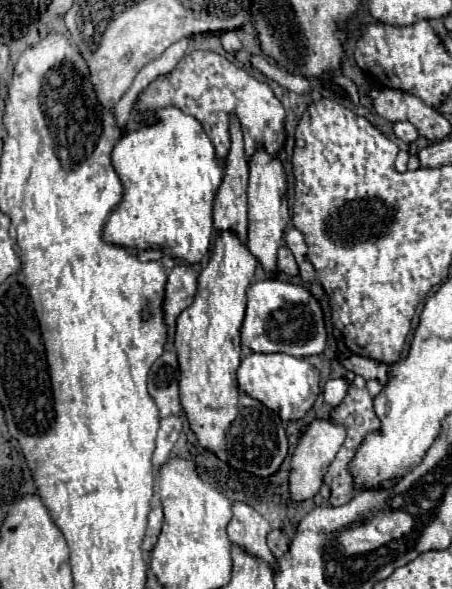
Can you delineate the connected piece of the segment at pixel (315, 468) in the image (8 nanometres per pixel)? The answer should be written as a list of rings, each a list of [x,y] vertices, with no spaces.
[[[317,419],[309,425],[309,429],[305,431],[305,435],[301,437],[293,459],[291,459],[291,473],[289,473],[289,493],[293,501],[305,501],[311,499],[319,493],[321,487],[321,479],[329,467],[329,463],[335,459],[341,443],[345,439],[345,429],[339,425],[333,425],[327,419]]]

